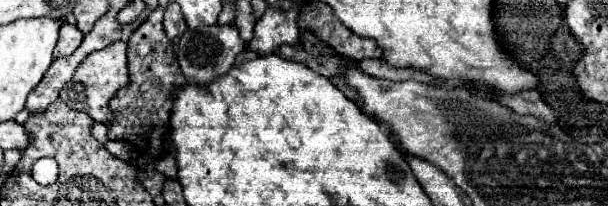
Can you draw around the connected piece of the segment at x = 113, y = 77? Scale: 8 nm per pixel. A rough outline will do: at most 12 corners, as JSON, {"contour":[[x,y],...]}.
{"contour":[[126,43],[90,53],[60,99],[94,121],[128,83]]}

